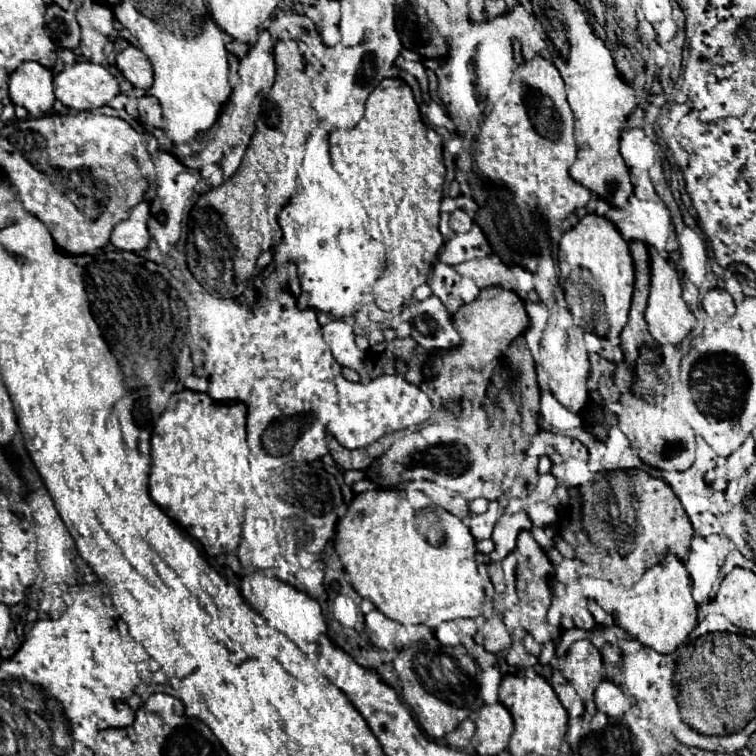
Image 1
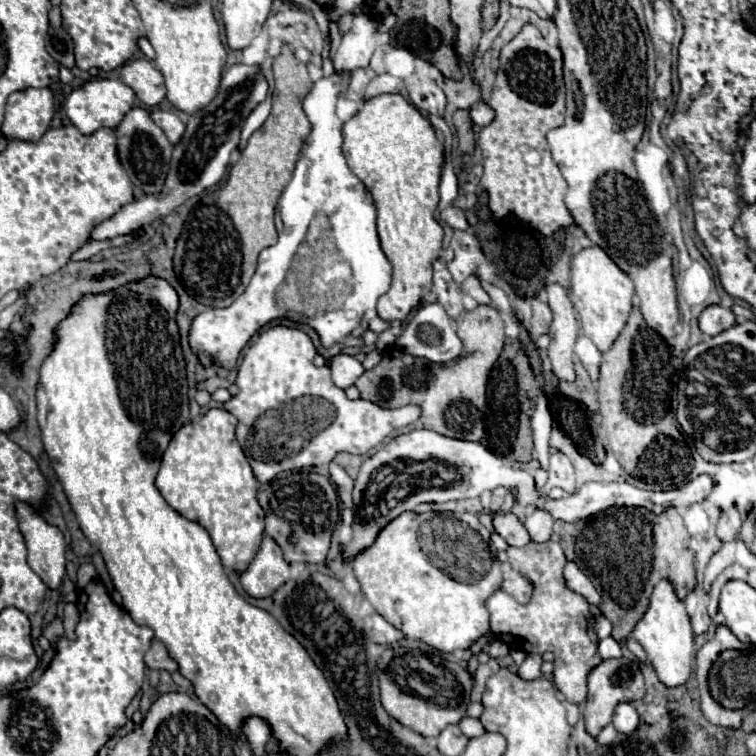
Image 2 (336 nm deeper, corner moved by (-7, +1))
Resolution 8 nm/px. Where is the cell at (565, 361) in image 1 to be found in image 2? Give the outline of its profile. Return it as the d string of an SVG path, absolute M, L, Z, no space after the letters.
M548 284L548 304L554 312L554 322L550 326L550 346L548 346L548 358L552 362L552 372L566 382L574 382L574 344L578 340L578 320L572 308L572 302L568 300L566 290L560 284Z

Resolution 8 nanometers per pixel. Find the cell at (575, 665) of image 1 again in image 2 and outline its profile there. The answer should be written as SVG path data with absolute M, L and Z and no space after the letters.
M612 658L600 662L590 674L588 674L588 700L584 704L584 720L586 720L586 732L592 736L598 736L598 732L610 724L612 712L616 704L620 702L632 702L644 696L644 678L638 668L638 662L630 658Z

